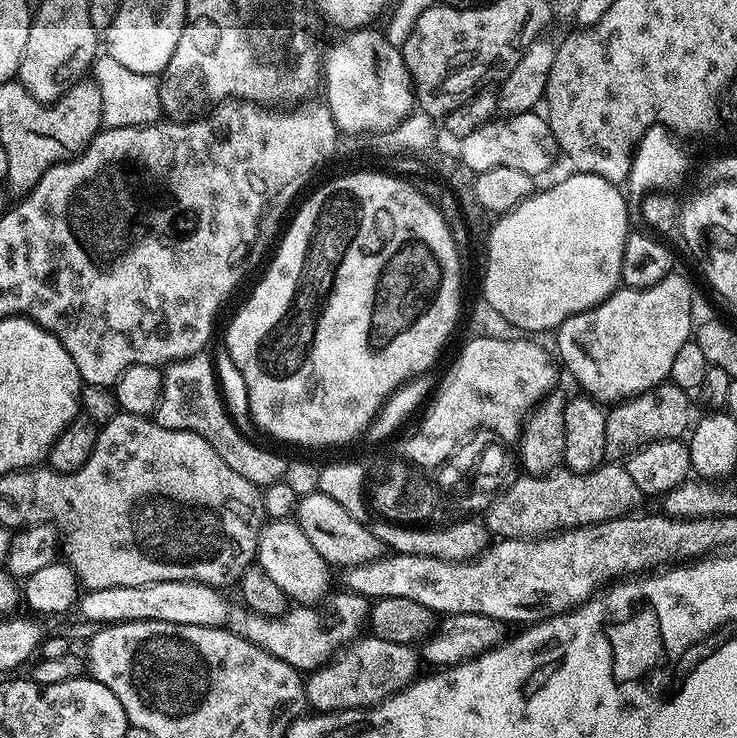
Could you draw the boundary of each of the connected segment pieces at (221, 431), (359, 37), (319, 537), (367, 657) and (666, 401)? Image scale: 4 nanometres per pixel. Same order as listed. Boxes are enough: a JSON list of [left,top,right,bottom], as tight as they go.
[[154,351,289,489],[322,27,416,134],[294,491,382,567],[304,634,421,714],[606,382,693,462]]

